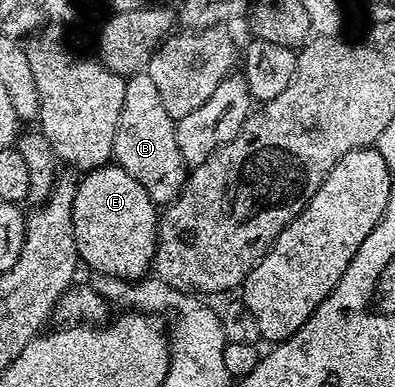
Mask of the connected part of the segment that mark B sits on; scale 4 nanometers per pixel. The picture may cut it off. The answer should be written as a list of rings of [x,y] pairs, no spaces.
[[[147,71],[134,73],[126,80],[123,111],[119,111],[112,160],[145,188],[158,207],[168,205],[183,191],[187,166],[179,151],[177,126],[173,117],[167,115],[163,99],[159,99],[159,91]]]

